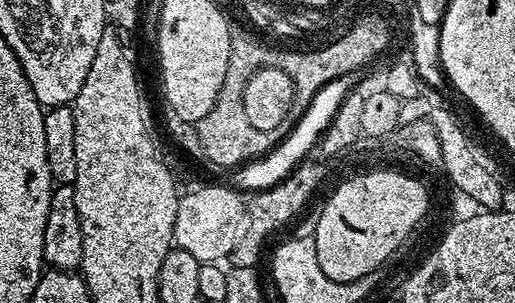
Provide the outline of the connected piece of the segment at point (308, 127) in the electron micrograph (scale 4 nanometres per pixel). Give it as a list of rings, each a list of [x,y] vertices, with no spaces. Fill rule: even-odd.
[[[347,74],[338,80],[330,80],[330,84],[326,84],[312,98],[312,103],[309,104],[306,112],[296,122],[294,129],[268,152],[266,155],[249,161],[247,164],[241,165],[233,174],[230,180],[231,185],[239,191],[259,192],[266,190],[272,186],[276,186],[282,179],[302,162],[309,154],[311,148],[319,143],[320,135],[323,134],[326,127],[332,122],[335,112],[342,104],[342,100],[354,89],[353,75]]]

